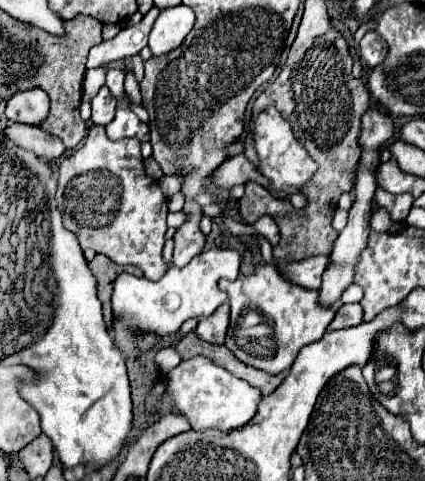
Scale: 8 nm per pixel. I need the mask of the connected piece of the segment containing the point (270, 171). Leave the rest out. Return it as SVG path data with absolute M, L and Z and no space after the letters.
M267 107L257 119L255 123L251 119L245 121L245 133L253 133L255 137L255 149L261 161L261 173L271 181L271 189L275 193L285 191L285 193L297 193L315 173L317 163L311 159L311 155L307 153L307 149L295 139L291 125L279 115L279 111L275 111L275 107Z

